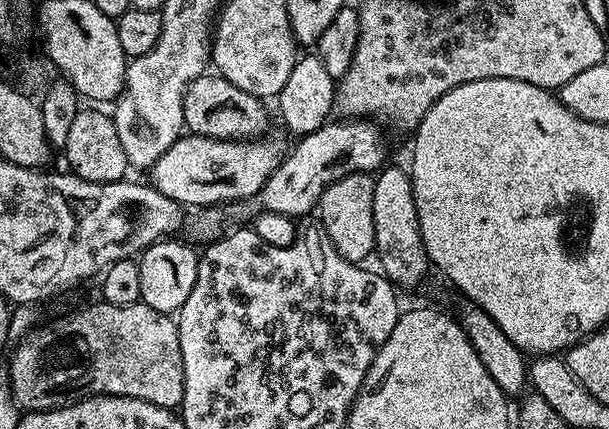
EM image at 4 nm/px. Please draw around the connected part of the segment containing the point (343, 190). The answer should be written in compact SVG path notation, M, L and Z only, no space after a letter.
M352 173L327 187L319 199L315 210L319 224L331 239L335 251L348 261L365 263L374 256L375 243L375 177L372 173Z

